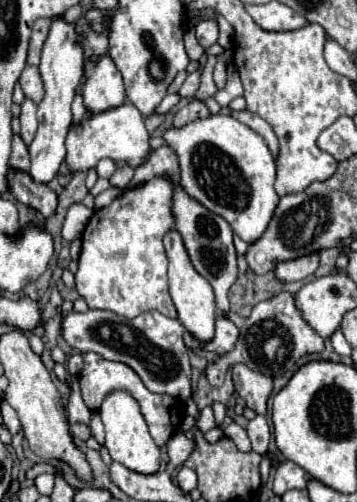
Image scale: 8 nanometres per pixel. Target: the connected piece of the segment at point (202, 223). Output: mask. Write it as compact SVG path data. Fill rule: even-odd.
M175 189L175 201L173 201L173 215L175 215L175 229L181 233L187 253L191 257L193 267L197 269L197 273L201 277L205 277L213 291L215 291L215 299L217 299L217 307L225 313L229 311L229 289L231 285L237 281L237 253L233 247L233 229L229 227L229 223L217 215L211 213L209 209L205 209L203 205L199 205L197 201L193 201L183 189ZM231 251L231 259L229 257Z

